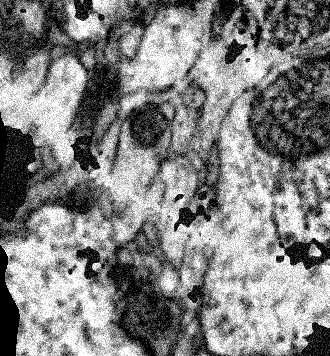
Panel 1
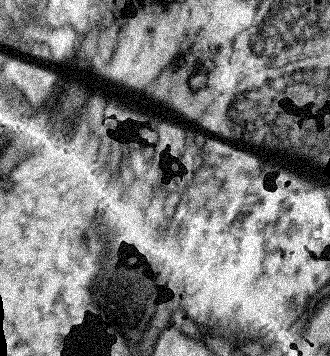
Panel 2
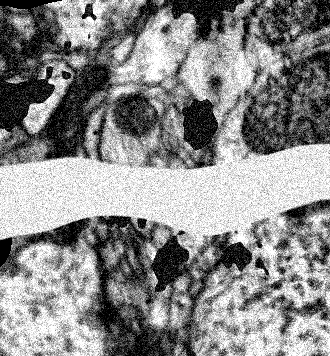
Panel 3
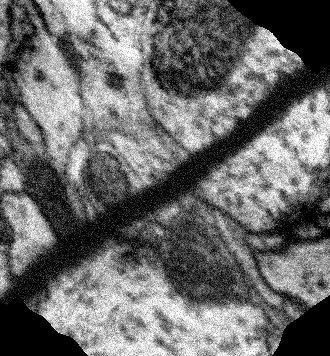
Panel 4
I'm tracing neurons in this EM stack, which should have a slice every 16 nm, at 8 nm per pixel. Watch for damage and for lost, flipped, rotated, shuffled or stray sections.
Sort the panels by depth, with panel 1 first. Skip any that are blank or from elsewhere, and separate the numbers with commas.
1, 3, 4, 2

